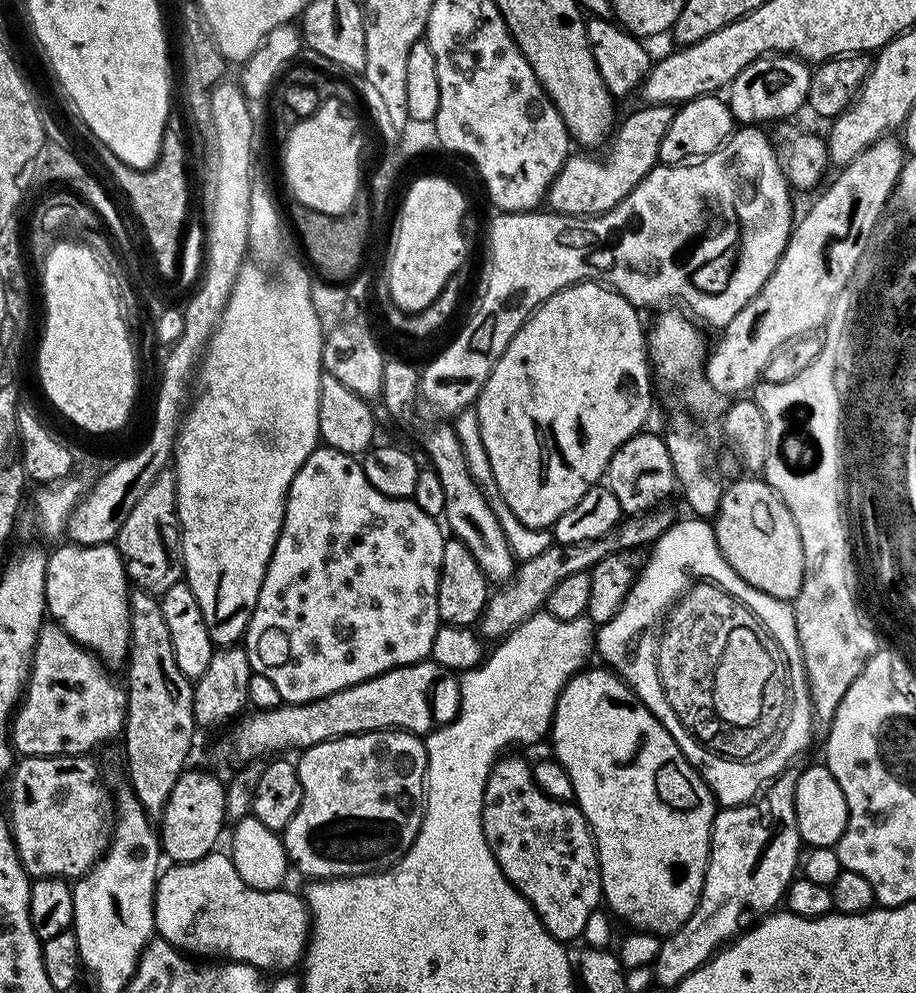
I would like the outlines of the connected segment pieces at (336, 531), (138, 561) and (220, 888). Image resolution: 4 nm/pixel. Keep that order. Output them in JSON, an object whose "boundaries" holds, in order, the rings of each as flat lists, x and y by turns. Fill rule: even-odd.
{"boundaries":[[[327,446,316,447,308,455,306,462,302,462,298,474,294,474,294,482,290,482,288,501,284,503,284,521,264,574,264,581,258,590,258,598,250,609,252,617,248,620,242,647,248,652,248,661,253,673,262,678,270,678,284,704,309,704,312,700,320,700,323,696,354,686,383,672,389,672,392,668,429,659,432,655,434,634,442,623,438,614,438,586,446,532,441,525,440,529,436,524,439,524,437,517,422,511,415,500,390,498,374,490,374,486,370,486,366,478,363,463,355,455,339,452]],[[165,470,150,482,134,510,122,522,114,541,124,560,124,572,139,591,162,594,182,576,180,522,176,518,176,474]],[[213,850,193,864,173,863,159,873,156,881,155,931,159,939,196,958,227,958,232,962,251,964,257,970,292,970,290,968,296,963,301,963,310,940,310,913,301,897,299,900,294,893,284,891,263,892,246,886,238,870,234,870,231,855,224,853,223,856,219,850]]]}

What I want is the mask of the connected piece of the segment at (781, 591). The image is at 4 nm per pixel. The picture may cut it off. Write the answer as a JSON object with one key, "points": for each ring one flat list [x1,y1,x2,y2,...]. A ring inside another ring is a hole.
{"points":[[763,478,736,480,723,489,720,511,714,517,714,531,721,554,730,566,742,569,763,592,781,598,800,593,804,577,804,551,798,526,780,495]]}

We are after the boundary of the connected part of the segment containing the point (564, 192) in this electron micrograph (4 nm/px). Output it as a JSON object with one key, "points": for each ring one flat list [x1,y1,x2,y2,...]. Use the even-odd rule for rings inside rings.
{"points":[[648,104,637,112,632,112,628,117,619,121,618,127,613,131,606,147,603,149,604,156,600,154,584,154,588,156,569,155,568,161,562,166,562,170,554,178,554,182,548,188,546,204,553,212,561,212,567,216,600,216,603,212,610,211,618,206,646,178,650,169,655,168,660,156,659,147,670,128,674,108,670,104]]}

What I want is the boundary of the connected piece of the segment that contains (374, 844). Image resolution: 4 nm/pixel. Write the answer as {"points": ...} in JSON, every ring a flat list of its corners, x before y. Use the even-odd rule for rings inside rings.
{"points":[[381,730,379,732,358,732,354,736,337,736,334,740,322,740,317,744,303,749,299,753,300,760,296,764,298,778,302,782,302,802,290,818,290,822,284,828,282,839,284,849,288,851,288,858,293,869,296,868,307,878,317,880,335,880,346,876,363,876,366,868,360,864,352,864,356,856,372,856,373,865,391,866,404,857,405,852,414,842,414,838,420,829,420,819,424,816,424,797,426,795,426,781,428,778,428,755,424,749,424,741,415,732,405,732,403,730]]}

